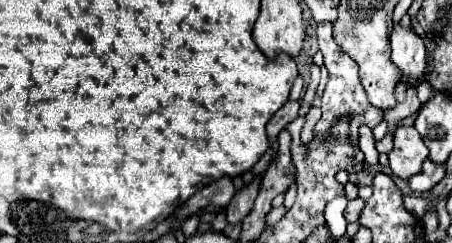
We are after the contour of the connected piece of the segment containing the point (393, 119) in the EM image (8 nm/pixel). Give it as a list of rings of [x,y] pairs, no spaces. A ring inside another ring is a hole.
[[[400,83],[394,89],[394,97],[396,97],[396,105],[384,111],[384,121],[388,123],[390,133],[396,131],[400,121],[404,121],[406,117],[414,115],[420,109],[420,101],[416,97],[414,87],[404,87],[404,83]]]

